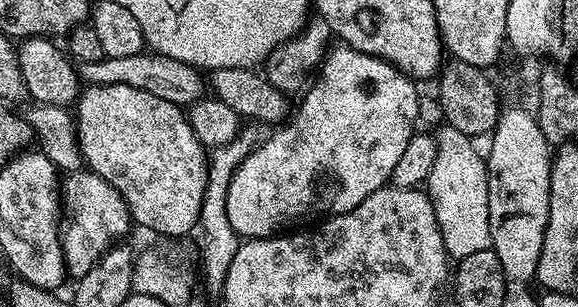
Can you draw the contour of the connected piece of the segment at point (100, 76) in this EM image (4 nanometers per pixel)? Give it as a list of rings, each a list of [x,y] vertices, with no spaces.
[[[155,51],[125,55],[123,59],[104,56],[98,62],[79,62],[78,72],[81,82],[88,85],[138,87],[138,91],[150,91],[150,95],[158,95],[158,99],[181,107],[194,104],[206,93],[206,77],[201,70]]]

